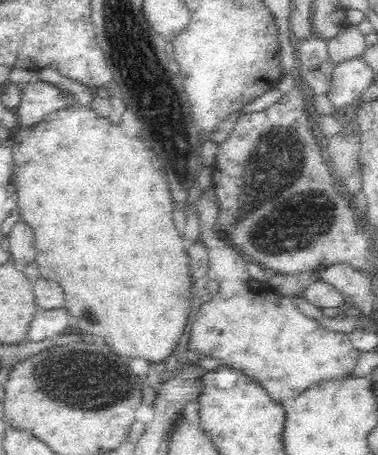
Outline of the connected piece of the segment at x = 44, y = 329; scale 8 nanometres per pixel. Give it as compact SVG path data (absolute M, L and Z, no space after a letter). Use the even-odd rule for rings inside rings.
M65 306L55 309L39 308L31 322L27 339L41 341L53 335L63 334L73 329L72 323L73 318Z

